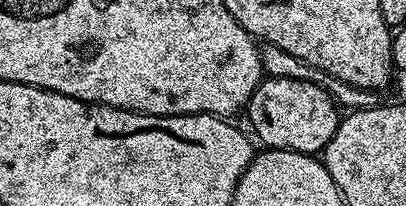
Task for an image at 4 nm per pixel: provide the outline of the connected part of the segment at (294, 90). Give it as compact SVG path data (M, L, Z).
M273 76L259 81L257 90L253 90L249 98L245 115L251 123L250 131L254 139L264 149L284 148L294 152L319 154L329 138L337 134L341 109L325 89L313 82Z

